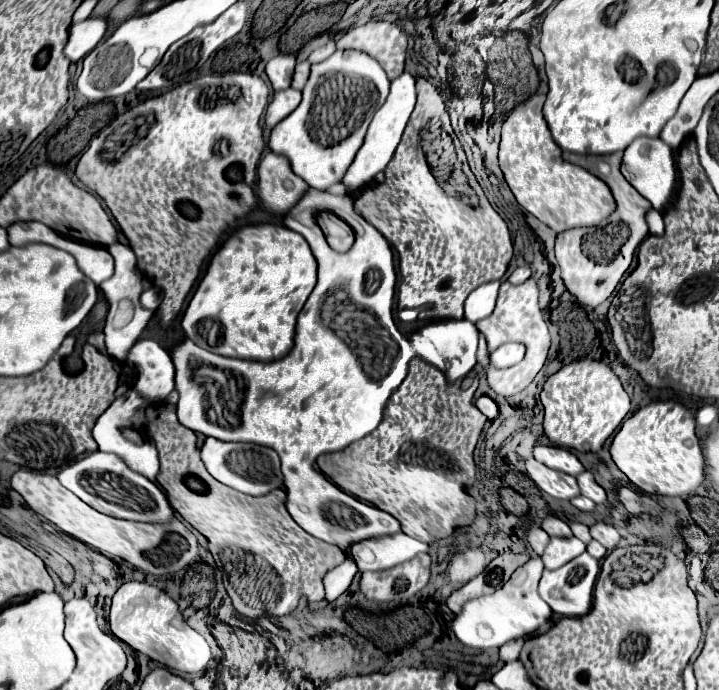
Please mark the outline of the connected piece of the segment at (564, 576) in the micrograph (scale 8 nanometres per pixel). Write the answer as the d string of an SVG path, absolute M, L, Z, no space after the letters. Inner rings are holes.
M584 552L558 570L544 570L540 580L540 596L556 614L582 616L590 610L592 588L598 572L598 560ZM554 592L560 592L560 598L554 596Z

